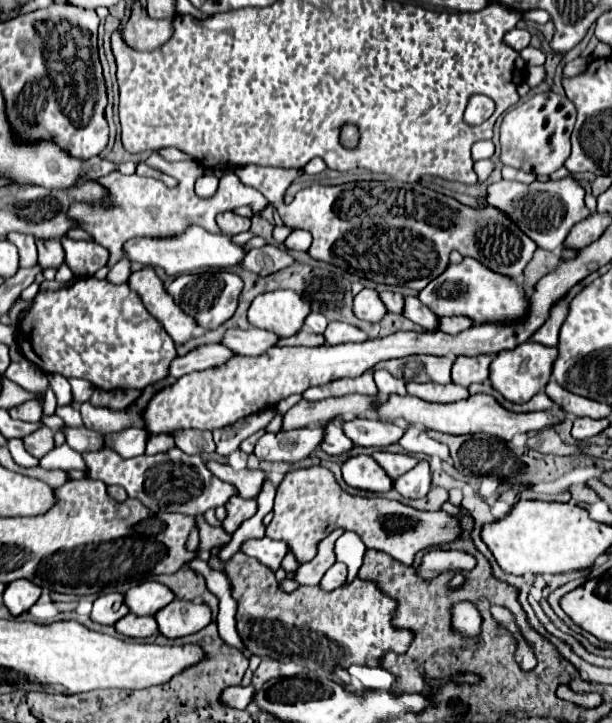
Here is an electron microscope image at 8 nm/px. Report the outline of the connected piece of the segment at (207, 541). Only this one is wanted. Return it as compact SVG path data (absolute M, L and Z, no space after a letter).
M195 515L197 527L199 527L199 535L201 535L201 545L207 547L199 547L199 549L207 549L211 551L217 545L225 545L231 541L231 535L225 535L225 531L221 527L211 527L203 515Z

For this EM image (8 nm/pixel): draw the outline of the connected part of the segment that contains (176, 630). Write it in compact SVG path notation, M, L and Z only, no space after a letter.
M175 599L155 615L159 631L167 639L177 639L201 631L211 623L211 619L213 617L209 607L201 603L181 603L181 599Z

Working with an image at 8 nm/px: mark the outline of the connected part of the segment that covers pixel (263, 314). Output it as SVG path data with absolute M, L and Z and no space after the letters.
M279 289L259 295L251 303L249 323L281 337L291 337L303 327L303 321L309 313L309 305L295 291Z

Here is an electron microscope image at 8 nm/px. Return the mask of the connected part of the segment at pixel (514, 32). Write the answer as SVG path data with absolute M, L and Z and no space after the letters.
M515 27L515 29L511 29L511 31L505 33L505 43L507 43L509 47L513 47L515 51L525 49L525 47L529 45L529 41L531 41L531 33L529 33L527 29Z

